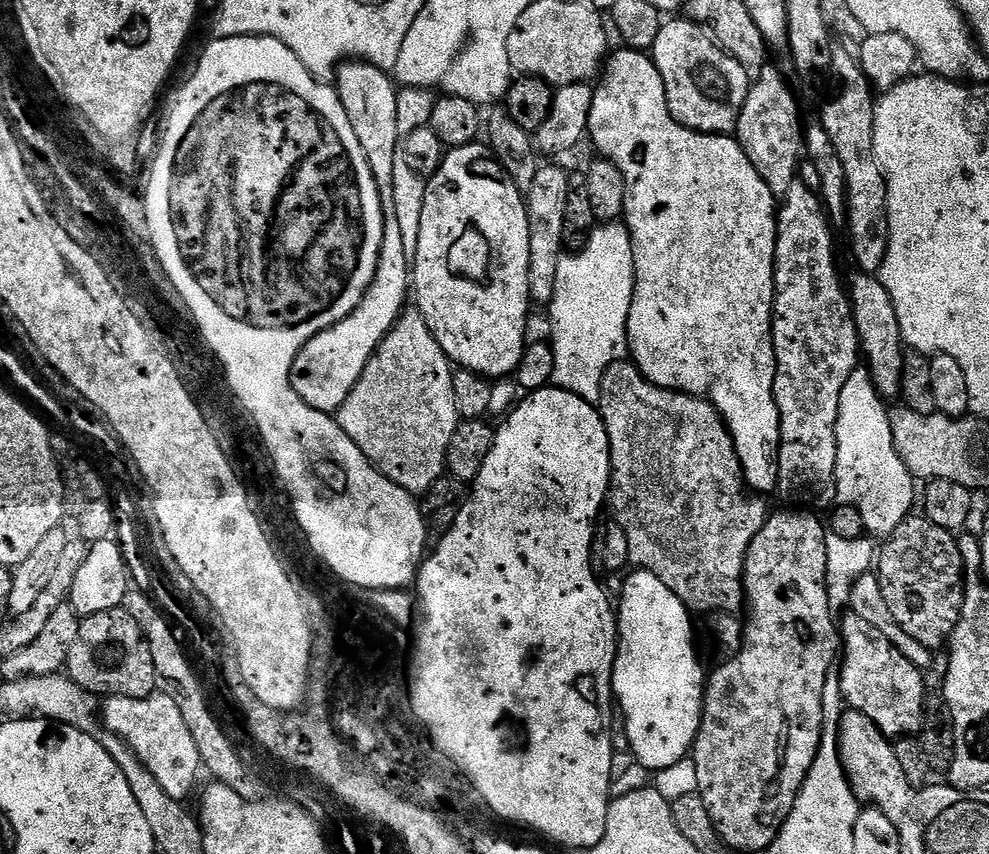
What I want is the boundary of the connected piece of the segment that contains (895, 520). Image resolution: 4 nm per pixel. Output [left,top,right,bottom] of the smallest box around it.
[836,370,917,542]

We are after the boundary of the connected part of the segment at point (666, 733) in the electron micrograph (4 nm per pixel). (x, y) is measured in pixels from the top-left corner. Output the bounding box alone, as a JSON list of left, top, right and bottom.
[612,570,706,774]

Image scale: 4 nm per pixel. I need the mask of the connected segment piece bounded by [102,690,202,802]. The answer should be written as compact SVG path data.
M159 690L146 698L109 696L102 704L102 724L127 744L170 798L187 801L196 784L196 775L201 775L202 765L198 746L194 746L186 718L182 718L182 710L178 710L178 702L174 702L174 698Z

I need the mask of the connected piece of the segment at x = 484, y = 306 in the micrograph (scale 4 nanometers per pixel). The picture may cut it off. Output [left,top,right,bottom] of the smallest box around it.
[410,142,530,378]

